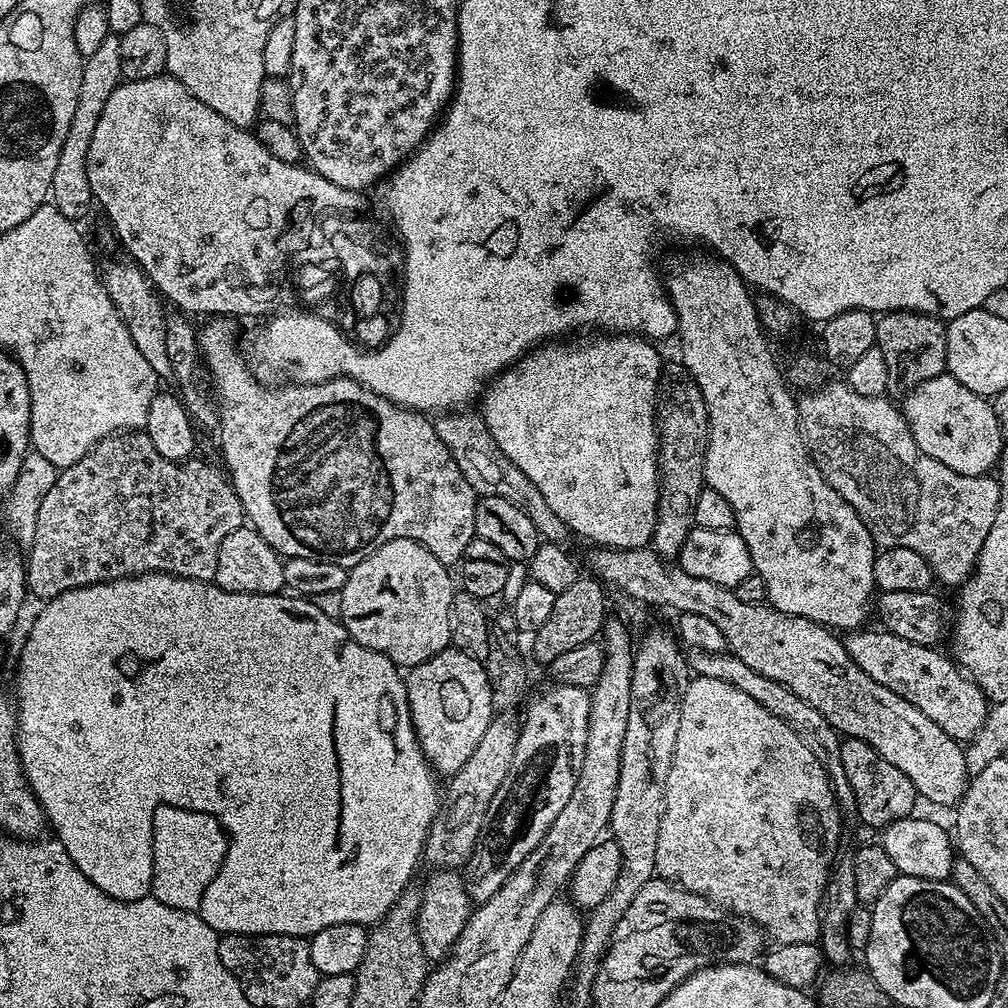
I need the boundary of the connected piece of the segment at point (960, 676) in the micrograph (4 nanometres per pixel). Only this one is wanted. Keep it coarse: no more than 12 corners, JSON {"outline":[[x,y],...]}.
{"outline":[[893,632],[843,637],[874,682],[950,738],[973,740],[990,701],[955,659]]}

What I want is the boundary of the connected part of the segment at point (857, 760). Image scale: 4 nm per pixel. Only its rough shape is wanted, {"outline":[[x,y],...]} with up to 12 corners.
{"outline":[[840,740],[854,811],[883,830],[913,815],[910,778],[866,742]]}

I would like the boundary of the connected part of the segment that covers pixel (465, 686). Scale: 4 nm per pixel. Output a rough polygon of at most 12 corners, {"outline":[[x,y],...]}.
{"outline":[[445,650],[406,683],[420,749],[466,766],[494,715],[485,665]]}

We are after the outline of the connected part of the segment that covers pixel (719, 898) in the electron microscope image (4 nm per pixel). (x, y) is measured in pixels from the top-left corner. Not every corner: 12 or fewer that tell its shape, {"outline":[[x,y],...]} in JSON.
{"outline":[[689,679],[656,876],[820,938],[841,805],[766,706]]}

